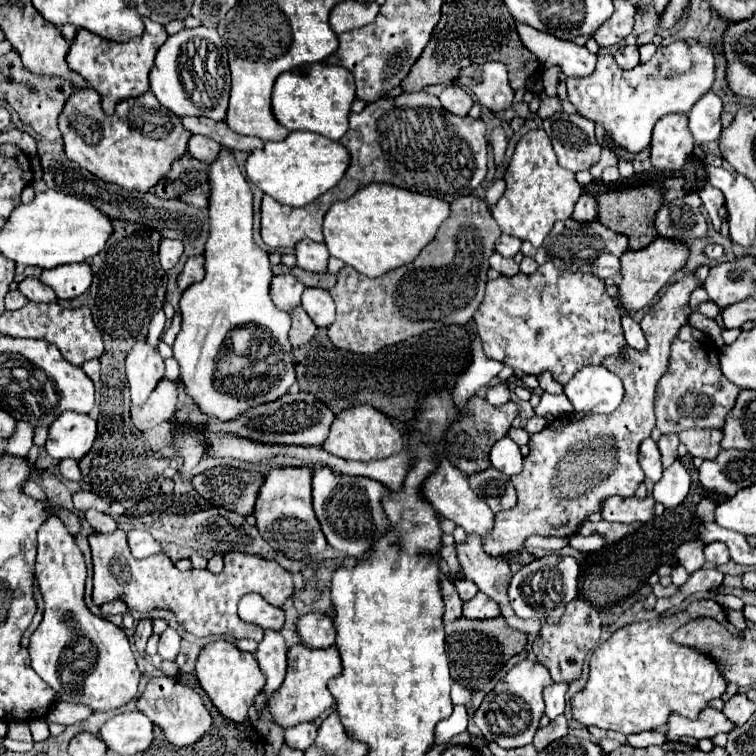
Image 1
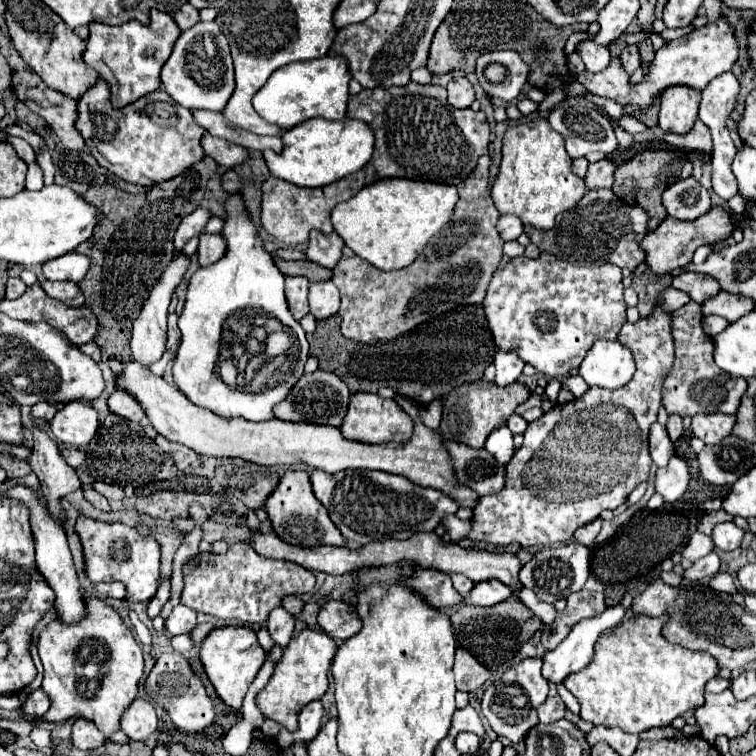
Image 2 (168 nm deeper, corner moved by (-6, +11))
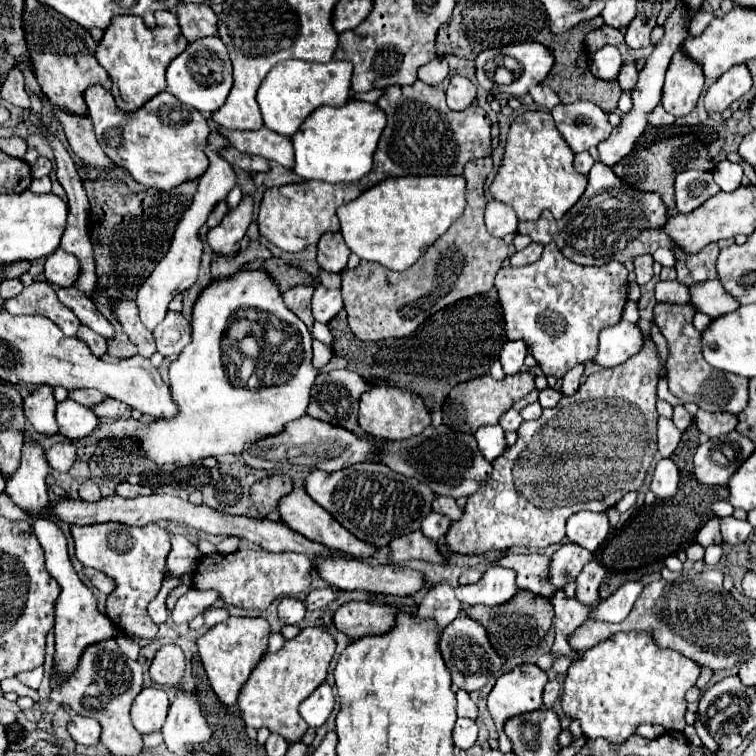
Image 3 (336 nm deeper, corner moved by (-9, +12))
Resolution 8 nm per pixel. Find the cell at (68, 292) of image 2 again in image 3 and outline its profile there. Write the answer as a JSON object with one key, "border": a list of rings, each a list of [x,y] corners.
{"border":[[[68,286],[68,288],[58,288],[56,294],[80,318],[82,324],[86,324],[104,338],[112,338],[112,324],[98,312],[98,308],[92,304],[92,300],[88,300],[84,292],[76,290],[74,286]]]}

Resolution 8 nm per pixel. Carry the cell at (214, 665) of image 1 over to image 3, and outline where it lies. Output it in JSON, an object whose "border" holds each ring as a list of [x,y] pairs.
{"border":[[[228,618],[222,624],[212,626],[204,636],[198,638],[198,652],[210,680],[212,690],[226,706],[238,704],[240,690],[248,682],[252,670],[260,662],[268,646],[270,626],[264,618]]]}

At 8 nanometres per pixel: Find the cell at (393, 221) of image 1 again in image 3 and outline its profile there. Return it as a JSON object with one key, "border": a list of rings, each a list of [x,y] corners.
{"border":[[[462,176],[388,177],[388,180],[382,180],[380,184],[362,192],[360,198],[338,208],[336,214],[340,220],[340,232],[344,236],[344,242],[356,256],[360,256],[360,260],[378,262],[388,270],[408,270],[424,254],[424,250],[434,240],[438,240],[462,214],[466,206],[464,186],[466,182]]]}

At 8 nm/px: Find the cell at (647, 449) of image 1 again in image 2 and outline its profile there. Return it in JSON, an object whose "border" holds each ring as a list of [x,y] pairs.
{"border":[[[653,423],[651,427],[651,433],[649,433],[649,449],[651,449],[651,457],[653,457],[653,463],[657,467],[665,467],[669,463],[669,459],[675,455],[675,449],[673,449],[673,443],[667,435],[667,429],[659,423]]]}

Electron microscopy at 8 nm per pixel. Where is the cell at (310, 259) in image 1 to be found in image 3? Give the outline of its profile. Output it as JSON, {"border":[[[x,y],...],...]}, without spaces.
{"border":[[[326,232],[318,242],[318,264],[328,272],[342,272],[346,268],[350,250],[342,240],[342,234]]]}

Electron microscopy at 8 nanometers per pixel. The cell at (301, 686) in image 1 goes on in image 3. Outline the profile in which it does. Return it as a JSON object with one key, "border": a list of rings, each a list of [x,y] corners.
{"border":[[[304,628],[294,640],[284,642],[284,648],[280,652],[264,656],[254,668],[248,686],[244,686],[244,690],[240,692],[238,708],[246,726],[266,726],[270,728],[270,732],[284,736],[288,742],[296,742],[308,730],[308,724],[298,714],[298,706],[326,680],[334,650],[336,642],[326,630]]]}

